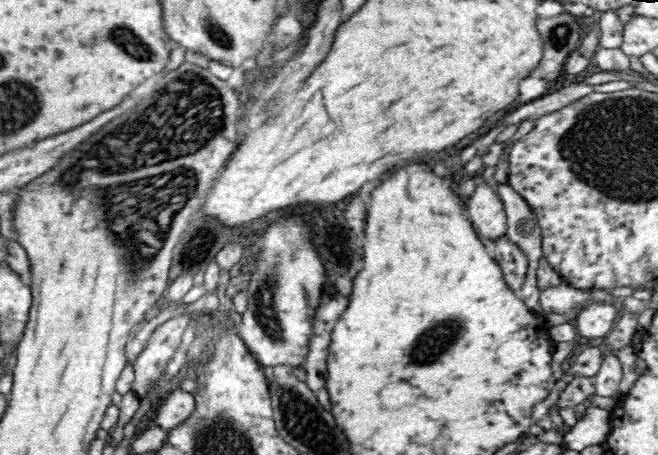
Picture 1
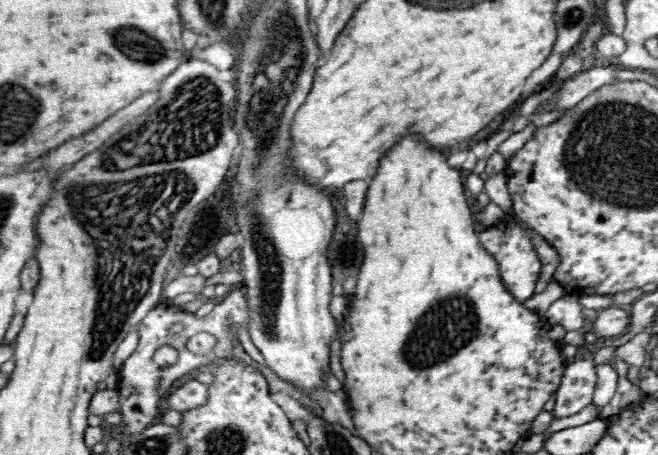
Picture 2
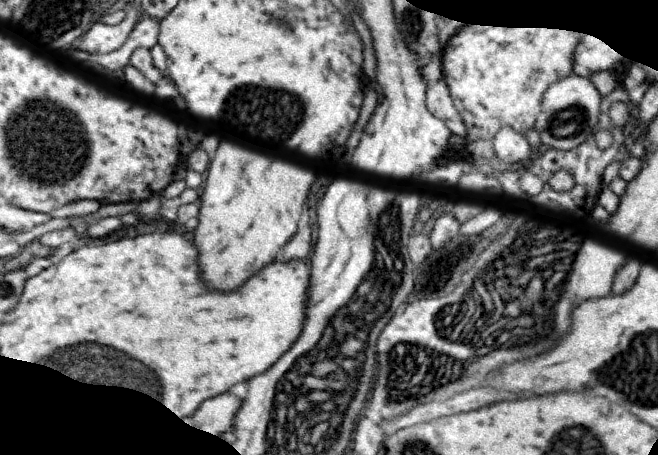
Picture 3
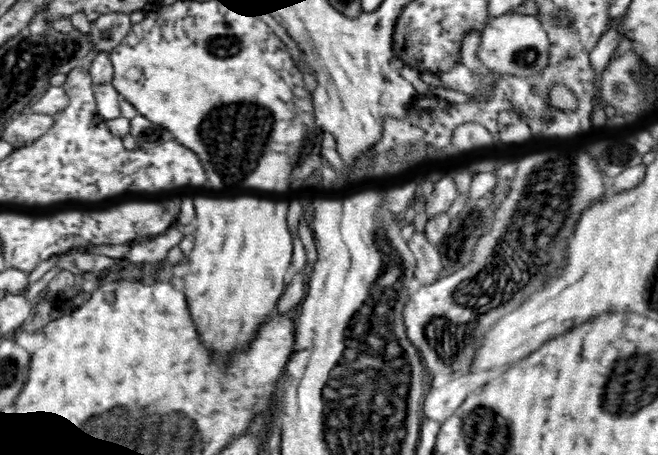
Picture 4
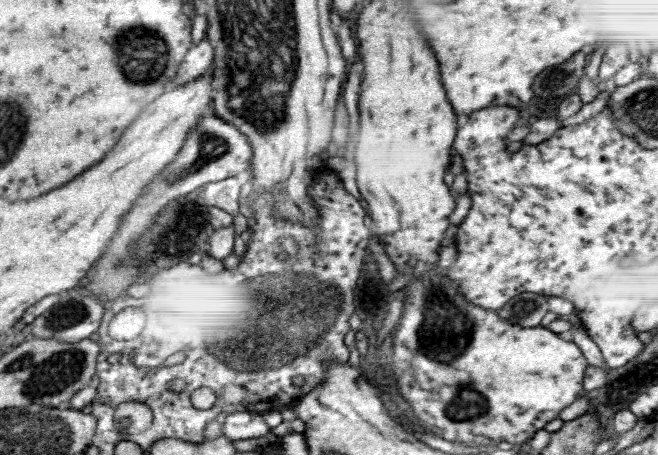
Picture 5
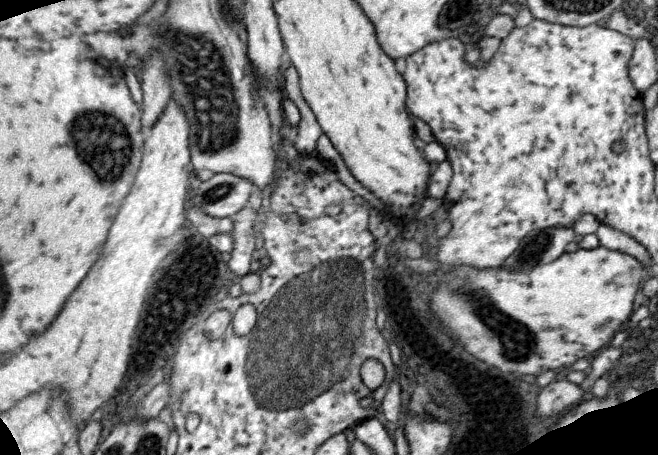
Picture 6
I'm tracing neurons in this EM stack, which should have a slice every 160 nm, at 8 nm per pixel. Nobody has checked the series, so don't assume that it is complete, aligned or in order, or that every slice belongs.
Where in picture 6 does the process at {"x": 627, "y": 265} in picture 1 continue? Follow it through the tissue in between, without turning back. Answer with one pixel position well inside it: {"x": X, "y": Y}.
{"x": 532, "y": 138}

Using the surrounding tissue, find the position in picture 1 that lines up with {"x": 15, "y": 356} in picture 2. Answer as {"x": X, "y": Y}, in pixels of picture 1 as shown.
{"x": 22, "y": 364}

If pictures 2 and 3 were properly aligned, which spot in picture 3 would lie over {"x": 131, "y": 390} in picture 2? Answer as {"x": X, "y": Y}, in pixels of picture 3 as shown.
{"x": 570, "y": 195}

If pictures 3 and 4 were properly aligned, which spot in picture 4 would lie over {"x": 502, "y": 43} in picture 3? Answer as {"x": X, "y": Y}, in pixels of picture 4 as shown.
{"x": 439, "y": 5}

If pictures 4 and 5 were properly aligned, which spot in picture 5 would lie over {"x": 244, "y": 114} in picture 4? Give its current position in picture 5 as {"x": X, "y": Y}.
{"x": 439, "y": 344}

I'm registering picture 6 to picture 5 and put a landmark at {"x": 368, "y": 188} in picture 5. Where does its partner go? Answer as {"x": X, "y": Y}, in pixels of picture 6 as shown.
{"x": 354, "y": 180}

